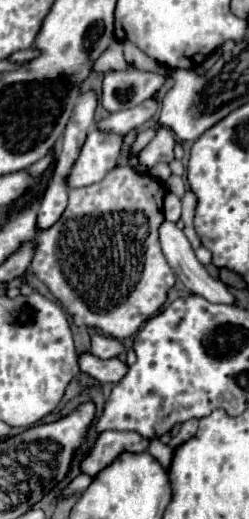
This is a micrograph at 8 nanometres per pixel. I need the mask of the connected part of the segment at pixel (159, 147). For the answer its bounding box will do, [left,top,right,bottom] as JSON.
[140,128,174,168]

